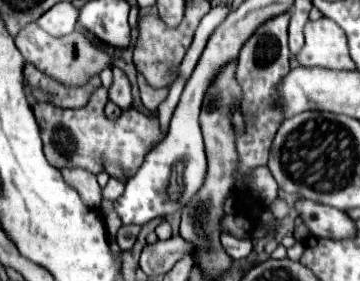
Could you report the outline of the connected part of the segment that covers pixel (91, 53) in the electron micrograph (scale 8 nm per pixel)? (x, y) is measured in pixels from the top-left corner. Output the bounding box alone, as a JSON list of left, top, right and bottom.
[16,23,110,87]

